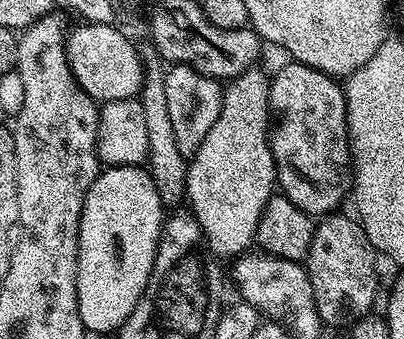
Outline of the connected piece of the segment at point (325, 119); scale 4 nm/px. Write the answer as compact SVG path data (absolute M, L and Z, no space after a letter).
M286 60L286 63L279 68L275 74L270 78L270 108L276 115L276 121L272 126L272 133L270 134L270 151L274 157L274 173L276 175L277 189L284 196L288 196L288 200L292 200L292 204L296 204L296 208L300 208L306 214L311 216L325 216L333 214L339 209L338 206L342 202L342 197L349 195L352 190L352 183L354 180L354 161L350 155L350 133L346 127L346 91L341 85L338 86L333 77L324 72L320 72L316 68L312 68L303 62L296 62L293 60Z

